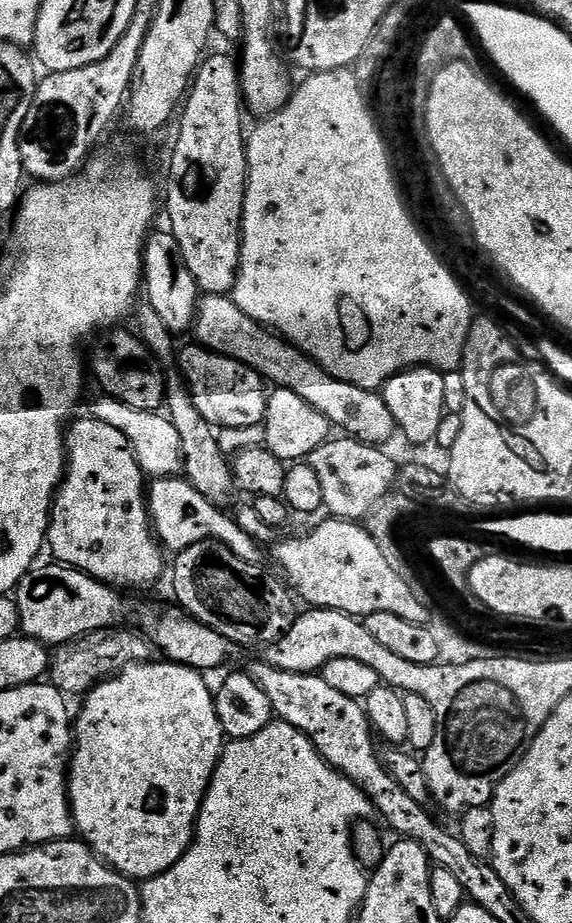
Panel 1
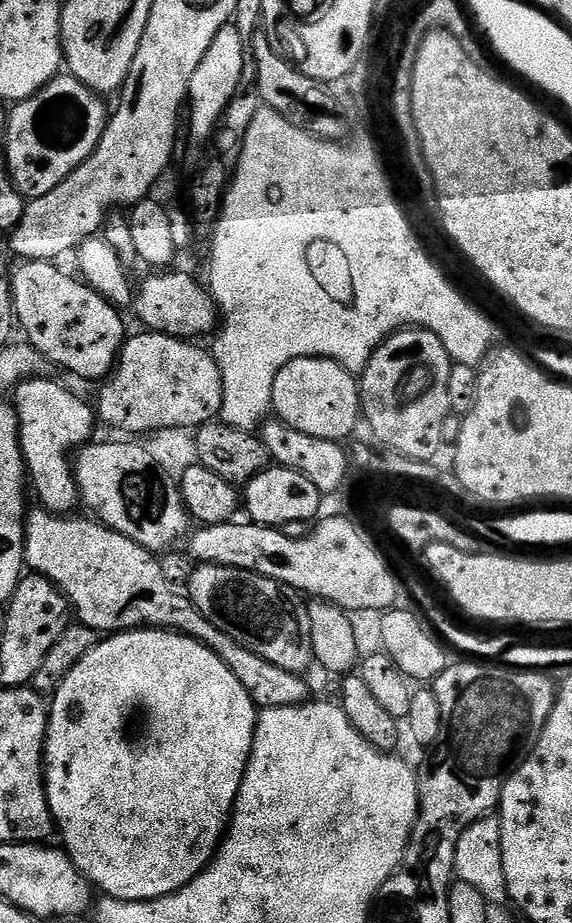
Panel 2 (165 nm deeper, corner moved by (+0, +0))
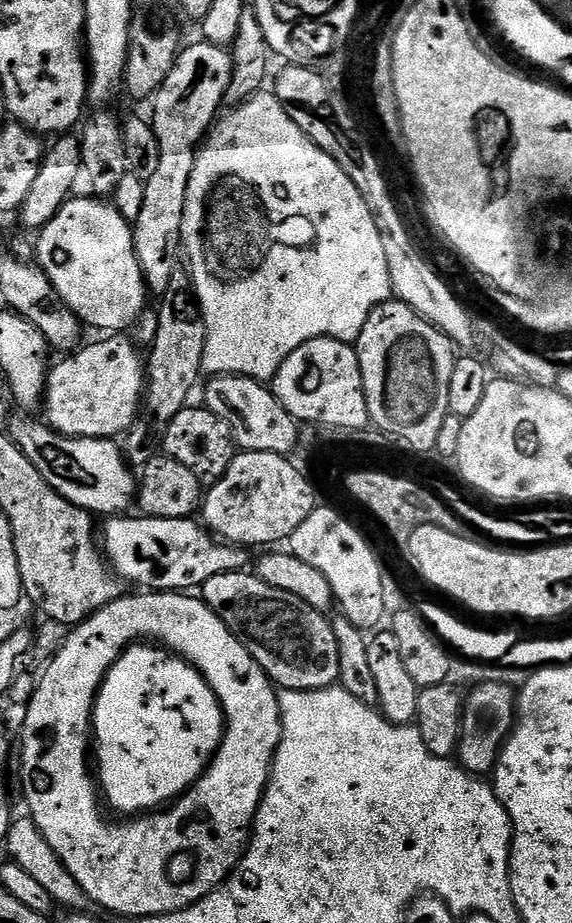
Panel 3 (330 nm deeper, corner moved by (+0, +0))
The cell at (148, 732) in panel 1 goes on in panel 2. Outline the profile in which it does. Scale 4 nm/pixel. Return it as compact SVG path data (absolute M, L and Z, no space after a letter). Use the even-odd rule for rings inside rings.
M131 628L129 632L105 635L97 642L86 654L86 658L82 658L82 662L78 662L78 666L74 666L74 670L70 670L70 674L62 678L56 691L51 693L48 736L44 740L44 785L48 791L48 805L58 836L60 832L64 839L63 851L68 853L76 869L87 878L88 883L105 896L138 902L169 896L198 878L198 874L208 867L215 856L232 818L232 808L236 804L244 770L254 746L257 715L255 702L250 694L246 694L246 686L242 686L242 682L234 678L230 666L226 666L226 662L222 662L222 658L218 658L214 650L210 650L193 636L183 636L180 632L170 632L167 628ZM136 712L144 715L144 725L137 736L132 736L132 719Z

